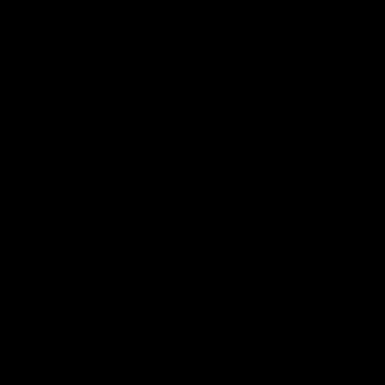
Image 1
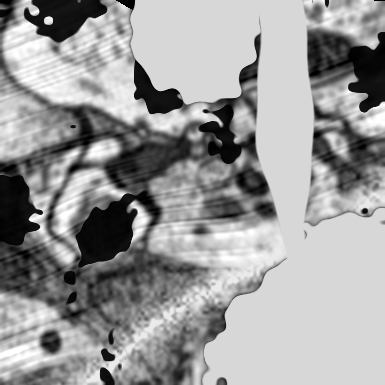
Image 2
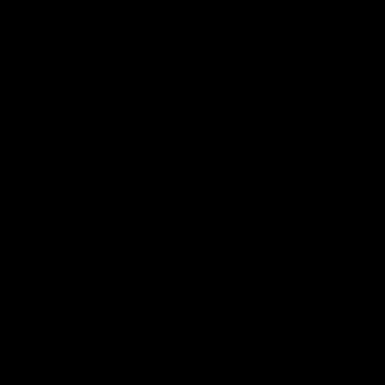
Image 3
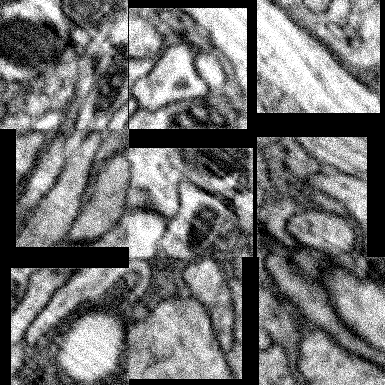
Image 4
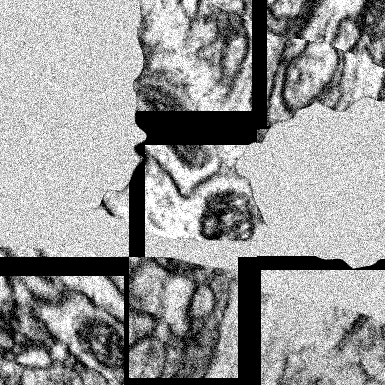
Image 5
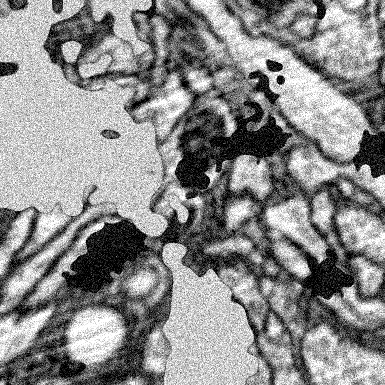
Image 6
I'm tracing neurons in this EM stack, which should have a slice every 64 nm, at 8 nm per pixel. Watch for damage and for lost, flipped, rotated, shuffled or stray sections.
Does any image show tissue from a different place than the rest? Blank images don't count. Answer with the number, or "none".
2

